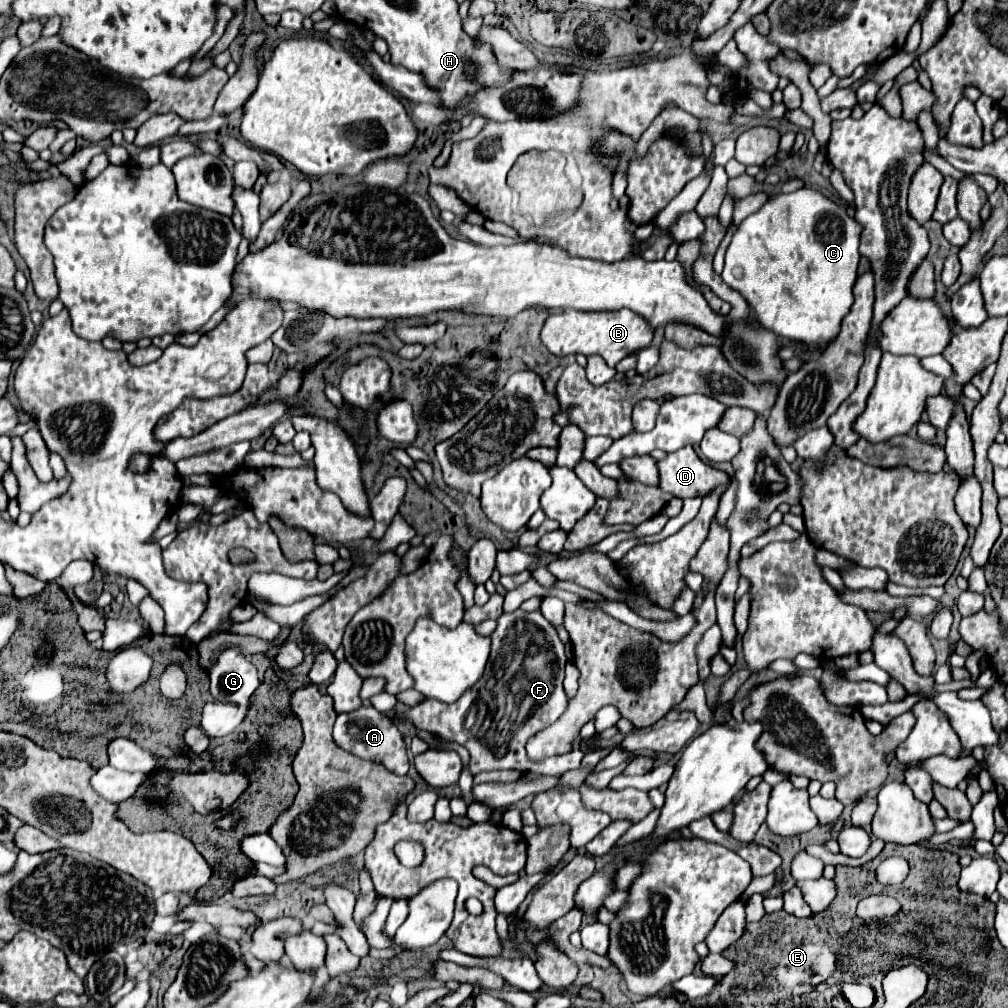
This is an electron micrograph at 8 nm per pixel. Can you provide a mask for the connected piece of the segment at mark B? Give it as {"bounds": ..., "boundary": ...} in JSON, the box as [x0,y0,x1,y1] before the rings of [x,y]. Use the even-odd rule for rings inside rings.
{"bounds":[542,309,652,367],"boundary":[[[630,309],[620,311],[608,311],[608,313],[582,313],[582,311],[562,311],[556,315],[550,315],[544,321],[542,327],[542,343],[546,349],[556,355],[600,355],[610,367],[616,367],[618,361],[622,361],[626,355],[640,351],[650,345],[652,341],[652,327],[644,317],[638,317],[636,313],[630,313]]]}

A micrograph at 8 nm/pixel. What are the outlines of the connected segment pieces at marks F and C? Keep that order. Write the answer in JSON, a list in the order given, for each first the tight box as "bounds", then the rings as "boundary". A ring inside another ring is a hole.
[{"bounds":[402,611,582,775],"boundary":[[[514,611],[498,619],[492,635],[492,653],[482,679],[472,685],[472,703],[442,703],[424,699],[402,717],[410,719],[418,729],[438,733],[448,741],[456,741],[470,751],[470,773],[494,769],[514,769],[520,773],[560,775],[568,769],[580,767],[582,753],[550,757],[546,761],[530,761],[526,757],[526,741],[534,733],[550,727],[566,711],[568,697],[562,687],[564,681],[564,643],[558,639],[556,629],[538,613]],[[532,661],[532,663],[528,663]],[[510,729],[514,735],[510,739]]]},{"bounds":[722,189,862,345],"boundary":[[[814,189],[772,195],[756,213],[746,217],[734,231],[726,251],[722,279],[744,295],[760,325],[782,339],[816,345],[830,341],[840,331],[842,317],[854,303],[852,287],[858,277],[858,243],[862,227],[846,215],[846,209]]]}]

